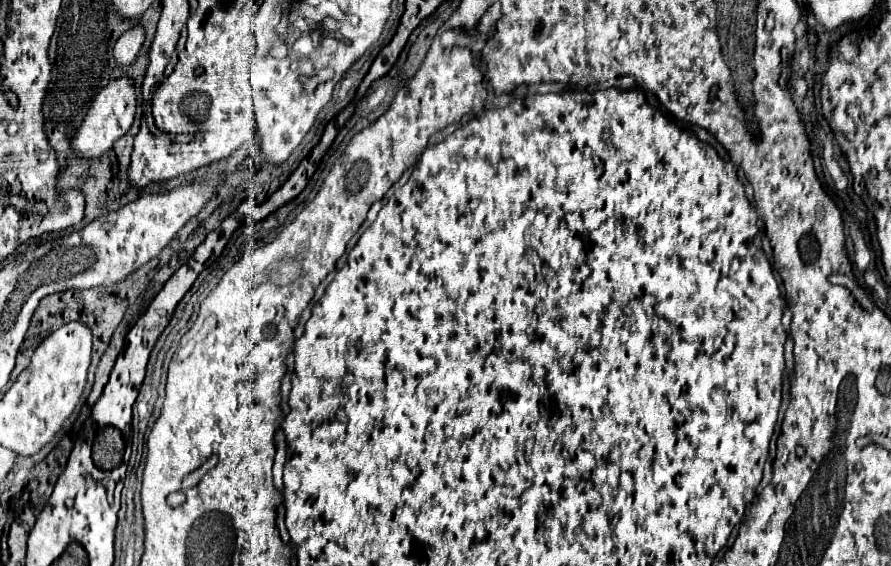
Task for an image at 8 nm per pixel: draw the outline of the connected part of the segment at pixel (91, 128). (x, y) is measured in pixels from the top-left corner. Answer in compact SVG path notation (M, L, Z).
M122 75L118 79L112 79L94 99L94 103L90 105L86 119L80 127L80 133L76 133L76 139L72 141L72 149L76 151L78 157L84 159L92 159L92 157L100 157L104 151L108 151L112 147L112 143L122 137L136 115L136 89L134 89L134 81L128 75Z

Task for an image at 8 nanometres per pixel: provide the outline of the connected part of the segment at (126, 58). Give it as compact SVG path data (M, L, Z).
M138 19L138 23L132 29L128 29L126 33L122 33L120 39L116 41L114 59L118 59L120 65L130 65L136 59L142 43L144 43L144 37L146 37L146 31Z

